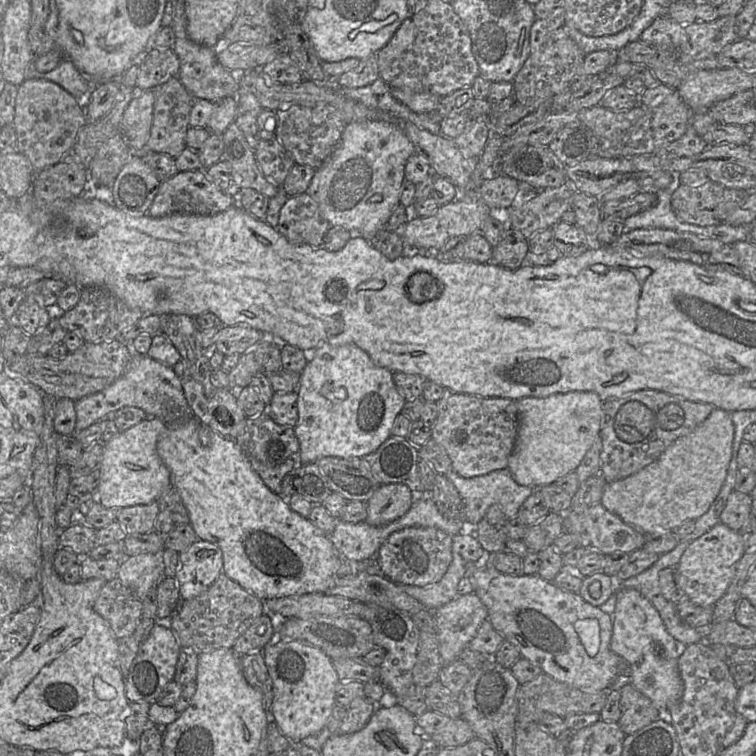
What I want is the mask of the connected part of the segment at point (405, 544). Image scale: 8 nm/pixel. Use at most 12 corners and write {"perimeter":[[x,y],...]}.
{"perimeter":[[408,527],[377,551],[396,584],[438,582],[452,561],[452,536]]}

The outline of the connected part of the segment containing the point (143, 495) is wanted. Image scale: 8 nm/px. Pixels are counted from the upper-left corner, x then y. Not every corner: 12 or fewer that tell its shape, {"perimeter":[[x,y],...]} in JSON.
{"perimeter":[[148,417],[104,443],[97,500],[118,510],[173,487]]}

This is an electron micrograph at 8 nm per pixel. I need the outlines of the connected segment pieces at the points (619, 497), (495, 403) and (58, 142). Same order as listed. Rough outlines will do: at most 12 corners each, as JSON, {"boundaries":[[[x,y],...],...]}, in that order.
{"boundaries":[[[714,408],[600,503],[644,535],[708,511],[732,457]],[[445,389],[431,438],[454,472],[507,468],[516,401]],[[26,79],[13,120],[34,173],[71,153],[86,108],[58,84]]]}

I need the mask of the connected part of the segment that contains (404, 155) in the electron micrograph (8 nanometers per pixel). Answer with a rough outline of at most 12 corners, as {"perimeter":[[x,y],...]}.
{"perimeter":[[385,121],[346,124],[306,193],[369,240],[400,204],[415,148]]}

